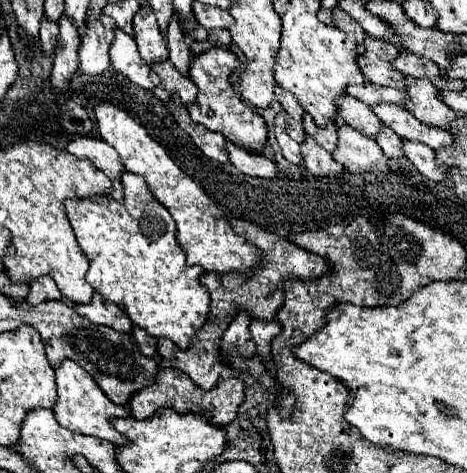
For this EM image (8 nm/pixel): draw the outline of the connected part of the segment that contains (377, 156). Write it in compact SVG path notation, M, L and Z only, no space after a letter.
M349 125L337 127L337 149L333 151L333 159L353 175L389 171L389 159L379 145Z

